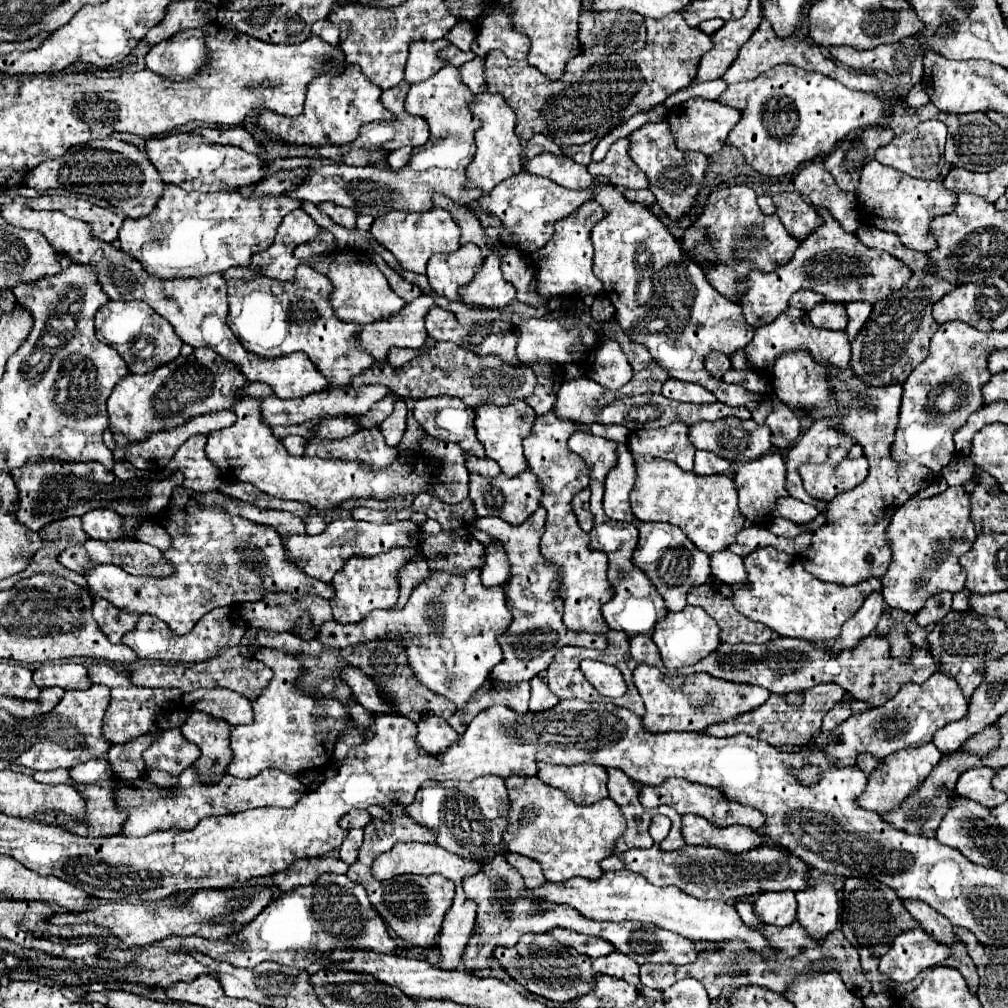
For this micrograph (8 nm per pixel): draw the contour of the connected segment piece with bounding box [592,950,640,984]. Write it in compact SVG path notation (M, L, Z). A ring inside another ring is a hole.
M614 950L608 956L592 960L592 966L598 974L608 974L608 976L614 976L614 978L622 978L628 984L638 984L640 982L638 964L632 962L632 958L620 954L618 950Z

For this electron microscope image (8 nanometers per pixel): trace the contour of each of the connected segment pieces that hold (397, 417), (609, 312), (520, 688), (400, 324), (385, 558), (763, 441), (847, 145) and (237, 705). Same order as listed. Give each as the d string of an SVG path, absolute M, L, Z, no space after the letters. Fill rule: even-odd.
M396 402L394 404L394 412L380 424L380 432L386 438L388 446L398 446L400 438L404 436L406 430L406 404L404 402Z
M596 296L594 304L590 306L590 312L596 322L606 322L606 320L614 318L616 310L612 308L612 302L608 302L608 296Z
M486 680L482 684L482 688L478 692L472 694L472 698L456 710L456 714L452 714L446 722L458 732L464 734L466 726L472 722L472 718L476 714L480 714L482 710L486 710L492 704L506 704L512 710L516 710L519 714L528 712L530 700L530 683L529 681L520 682L518 684L502 684L496 680Z
M422 294L418 296L414 302L406 304L400 312L392 314L390 318L386 320L380 320L380 322L372 322L372 324L364 324L358 332L356 332L356 342L362 350L366 350L376 362L382 362L386 360L386 356L390 354L392 348L420 348L424 346L424 340L426 340L426 330L424 330L424 316L426 312L434 306L434 298L428 296L428 294Z
M414 546L410 550L390 550L388 554L378 554L376 558L350 558L340 574L336 574L336 578L332 580L332 586L336 590L336 598L330 602L334 620L340 624L354 624L376 608L392 608L398 600L396 574L404 566L404 562L418 556L424 558L422 550Z
M722 418L720 422L698 422L696 426L690 428L690 440L696 448L714 452L730 462L748 462L772 450L768 428L758 426L754 420L740 420L740 418Z
M874 126L874 128L864 130L862 136L858 136L856 140L842 142L826 158L826 168L834 176L836 184L842 190L854 194L862 166L866 162L870 162L874 158L874 152L880 146L888 144L892 136L894 136L894 132L888 126ZM876 132L884 132L884 134L876 134Z
M194 690L190 694L184 694L182 704L186 708L194 708L198 712L210 714L214 718L226 720L230 726L238 724L250 724L254 720L252 704L248 698L232 692L232 690Z

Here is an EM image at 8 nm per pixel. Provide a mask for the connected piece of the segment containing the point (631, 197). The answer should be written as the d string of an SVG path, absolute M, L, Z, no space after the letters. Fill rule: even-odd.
M628 190L624 192L624 198L628 202L638 202L638 204L644 204L644 208L650 208L656 204L656 198L650 190Z

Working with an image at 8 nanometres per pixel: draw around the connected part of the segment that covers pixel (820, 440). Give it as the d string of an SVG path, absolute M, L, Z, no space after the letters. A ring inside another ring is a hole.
M836 416L834 418L824 418L824 420L816 420L812 424L812 428L798 440L798 444L788 452L788 458L786 458L786 466L788 466L788 478L786 478L786 490L790 492L792 498L796 500L802 500L802 502L812 502L814 506L818 506L818 512L824 512L826 510L826 502L820 502L820 500L814 500L806 494L804 486L802 486L802 480L800 480L800 474L798 474L798 466L800 464L806 464L806 462L828 462L828 464L838 464L842 462L842 458L850 452L850 448L856 444L854 438L848 438L844 432L838 430L838 422Z

